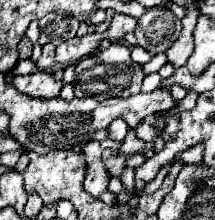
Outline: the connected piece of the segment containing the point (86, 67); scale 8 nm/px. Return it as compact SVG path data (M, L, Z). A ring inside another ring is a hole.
M111 44L103 52L89 54L87 58L75 64L75 78L73 78L73 92L77 98L93 96L95 100L105 100L109 96L131 96L133 92L141 90L143 84L143 68L135 64L129 56L129 48L125 44Z

